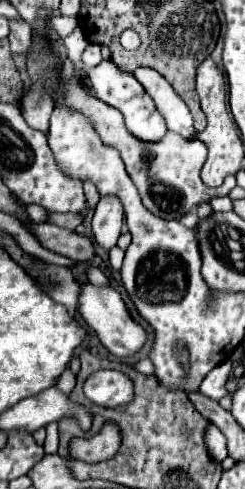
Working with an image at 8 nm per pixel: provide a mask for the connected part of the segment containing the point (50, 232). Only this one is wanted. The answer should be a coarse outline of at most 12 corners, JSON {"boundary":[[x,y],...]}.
{"boundary":[[51,223],[35,225],[39,243],[79,263],[95,257],[93,239]]}

